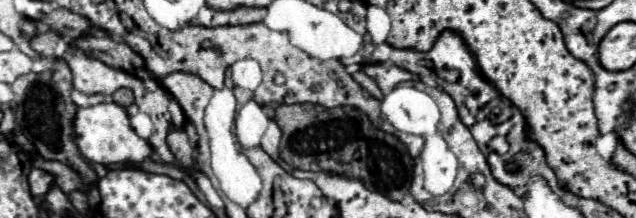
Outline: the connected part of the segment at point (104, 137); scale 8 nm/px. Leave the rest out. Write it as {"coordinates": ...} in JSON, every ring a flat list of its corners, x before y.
{"coordinates":[[100,102,90,108,78,108,74,132,76,132,76,144,82,152,82,156,88,162,96,162,96,164,104,164,104,166,148,160,152,154,152,146,148,144,148,140,140,138,132,130,128,120,130,118,128,118,126,110,114,102]]}

